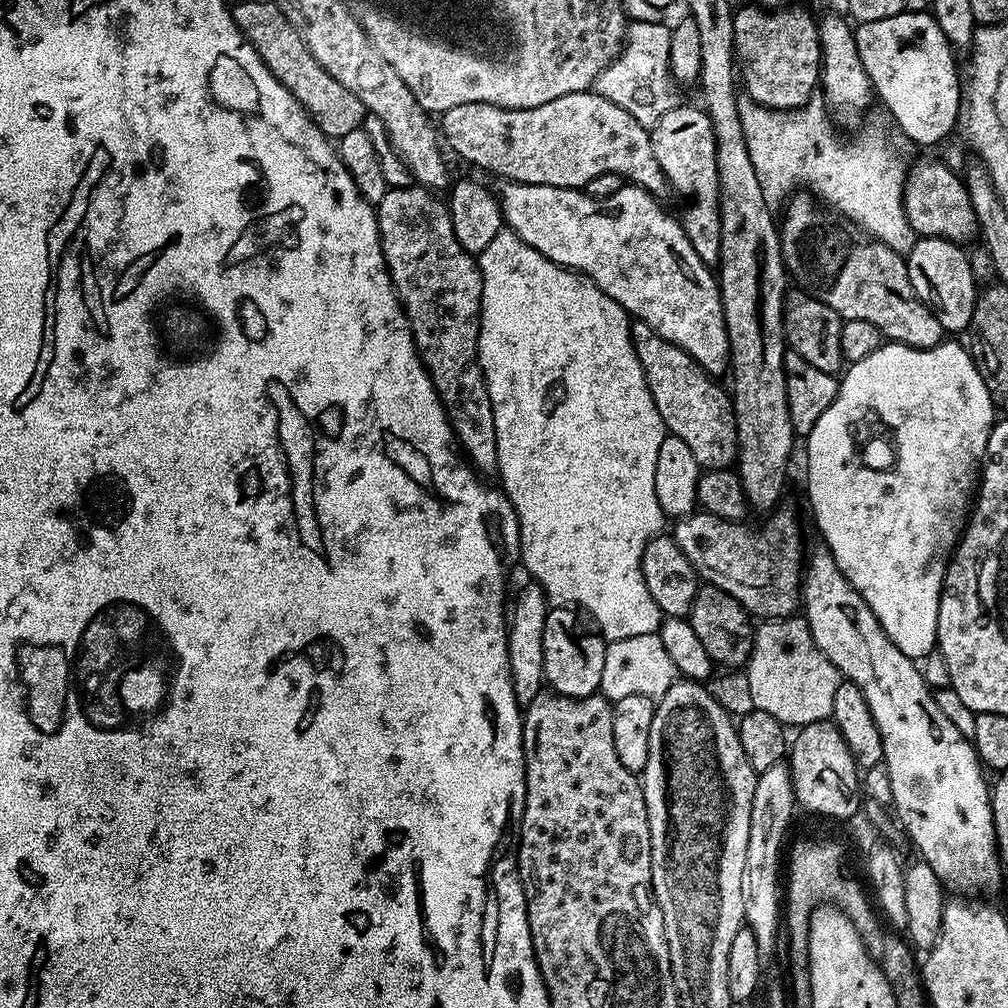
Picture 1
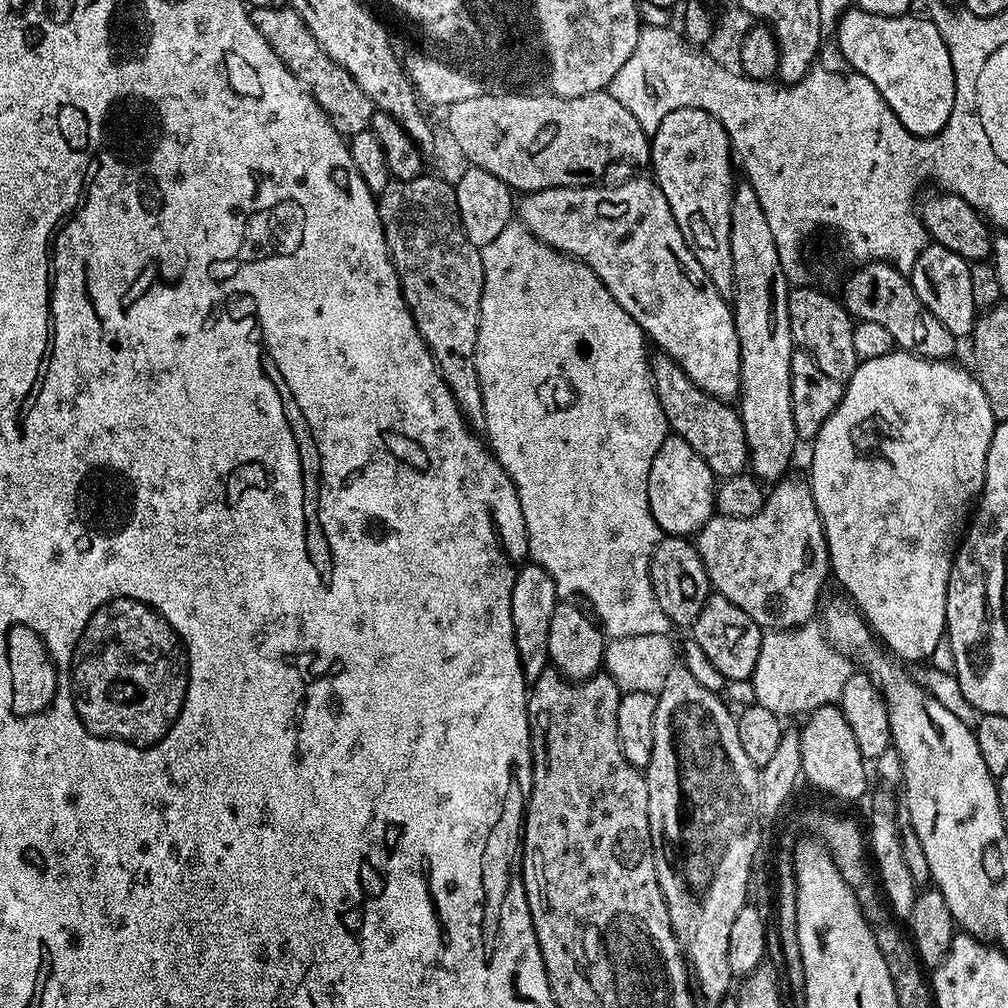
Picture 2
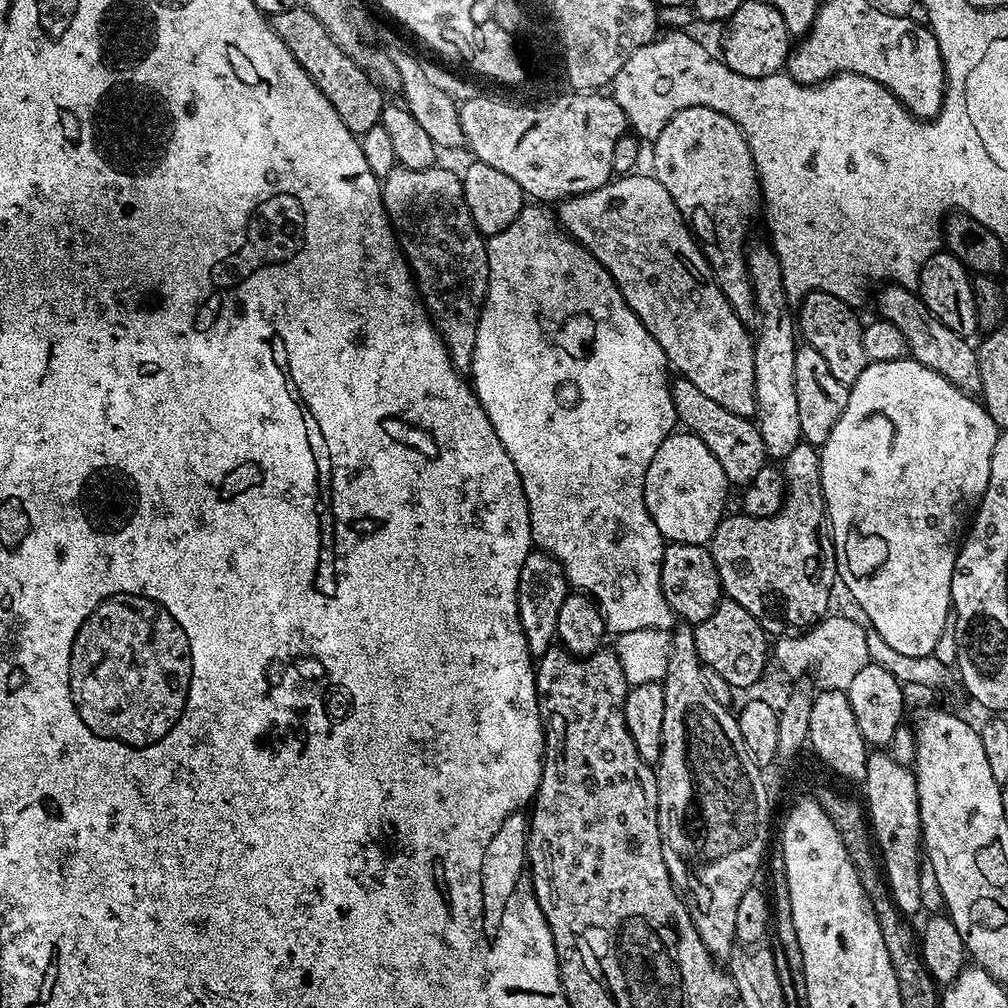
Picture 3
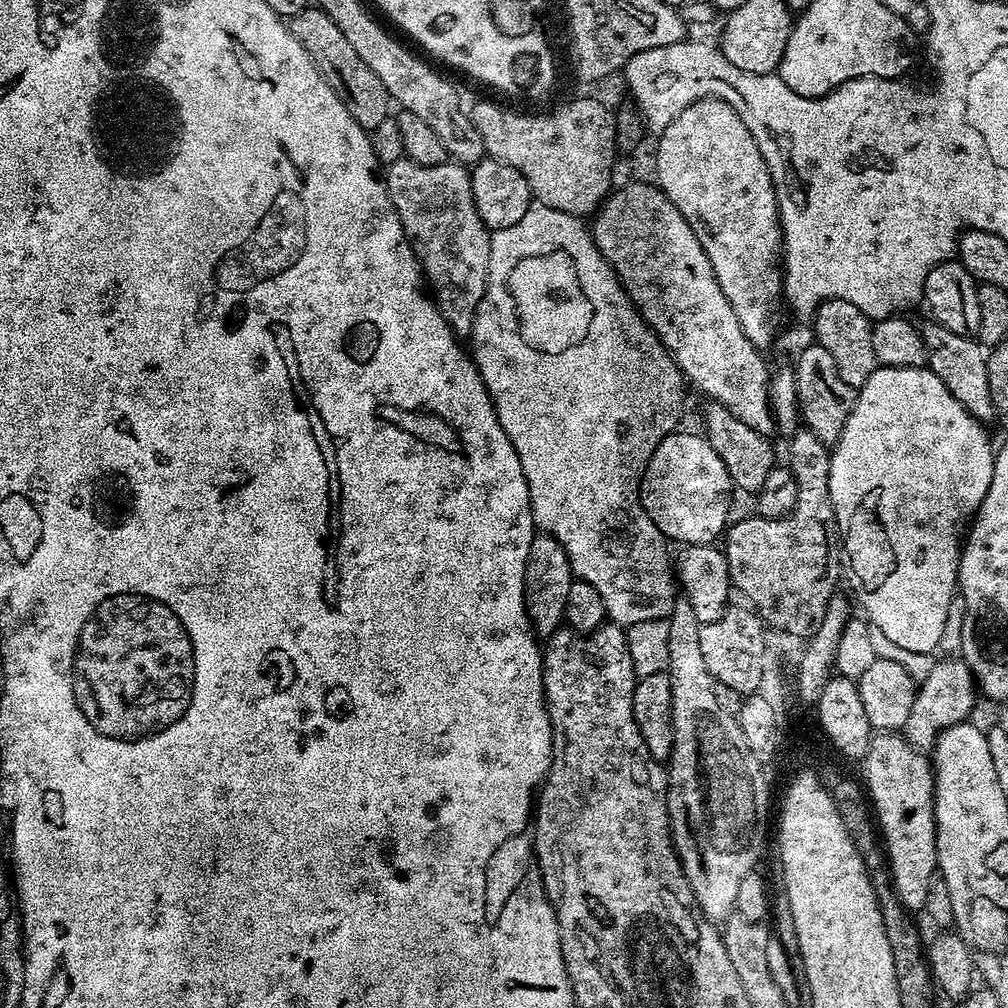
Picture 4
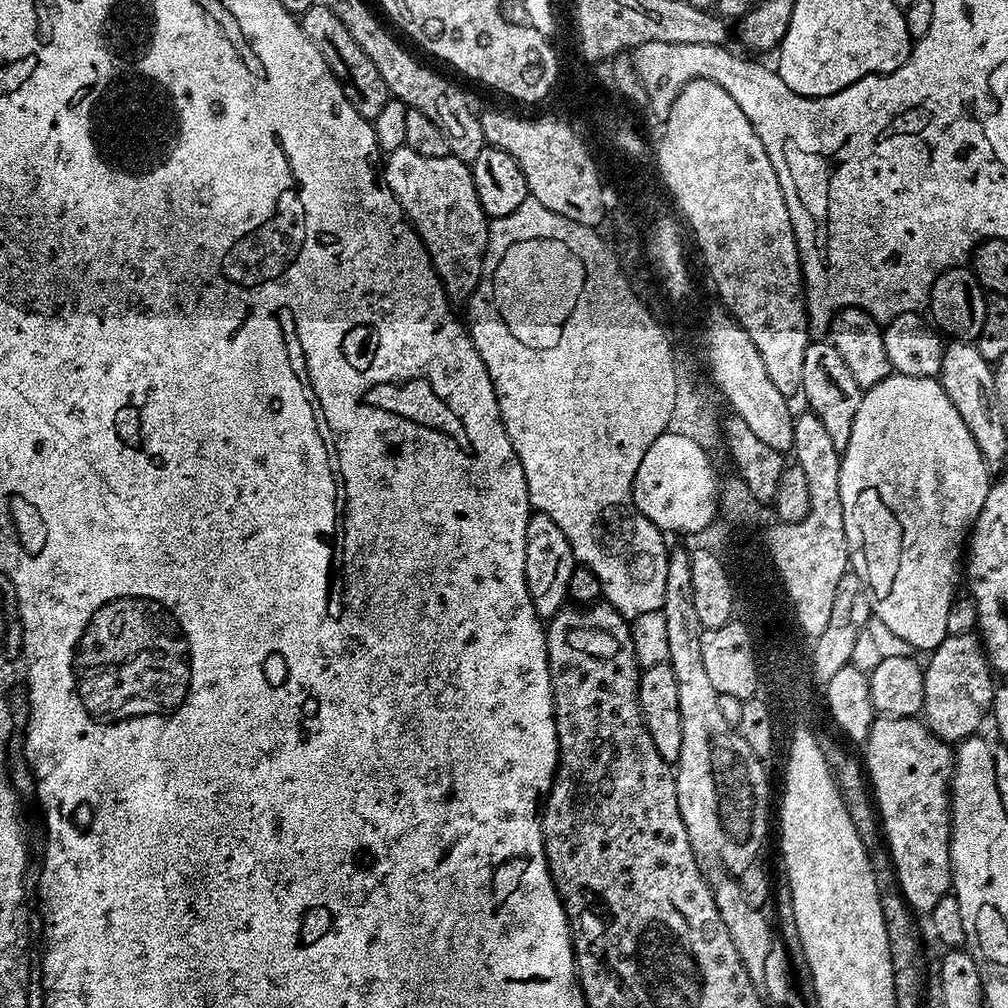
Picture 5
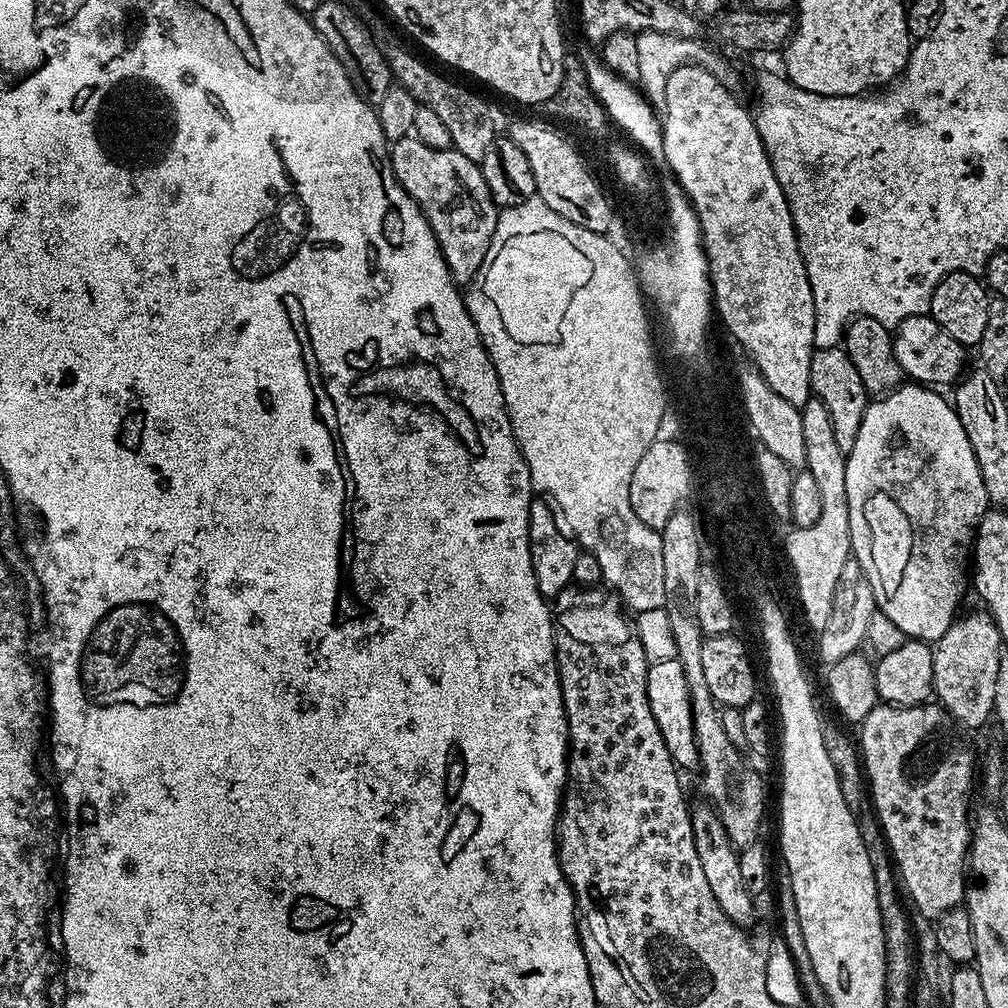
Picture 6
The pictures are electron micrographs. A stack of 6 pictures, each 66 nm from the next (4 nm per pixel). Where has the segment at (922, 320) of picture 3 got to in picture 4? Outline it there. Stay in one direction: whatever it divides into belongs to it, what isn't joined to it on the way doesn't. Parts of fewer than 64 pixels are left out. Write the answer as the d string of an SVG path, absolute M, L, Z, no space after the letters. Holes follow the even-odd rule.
M935 322L919 325L920 341L924 344L926 366L958 398L960 405L976 420L995 421L996 411L990 398L990 378L986 378L986 352L973 337L954 334L946 326Z

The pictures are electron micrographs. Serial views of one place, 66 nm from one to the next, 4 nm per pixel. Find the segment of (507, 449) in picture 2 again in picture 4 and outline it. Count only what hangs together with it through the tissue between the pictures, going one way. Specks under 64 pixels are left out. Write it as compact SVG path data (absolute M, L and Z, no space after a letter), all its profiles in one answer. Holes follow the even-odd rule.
M536 202L533 203L532 207L526 210L526 214L522 214L522 218L519 222L514 222L514 226L495 229L495 231L491 233L491 237L492 245L490 246L488 281L486 282L486 290L482 294L482 302L476 311L476 321L472 323L472 335L470 337L472 349L470 348L470 352L476 361L476 369L480 371L482 382L490 394L492 405L496 408L498 422L502 426L502 430L506 430L506 434L510 438L510 442L514 446L514 450L522 462L522 470L526 474L526 482L528 483L528 489L530 490L530 506L532 507L532 519L535 527L543 530L545 533L551 534L552 537L554 537L554 539L564 547L566 554L568 555L568 561L572 563L573 573L578 574L579 579L590 582L594 588L598 590L598 594L602 595L605 615L611 620L611 623L627 626L629 624L637 624L643 620L665 619L672 615L672 605L674 603L674 595L672 596L671 590L668 589L670 586L673 587L674 584L673 577L670 575L670 552L668 556L667 548L669 545L667 539L654 525L654 522L650 522L650 518L642 506L642 502L640 501L640 479L644 476L644 471L650 462L650 458L654 454L654 450L661 444L661 442L663 442L664 439L672 435L673 432L677 431L677 429L681 427L680 415L684 412L684 388L686 389L684 373L681 372L680 368L676 365L675 358L668 353L667 348L664 347L664 343L656 337L655 332L653 332L652 329L648 327L648 323L642 319L638 309L632 305L632 300L628 296L628 291L626 291L620 284L620 280L616 276L616 271L608 265L606 258L598 250L598 246L595 242L592 241L592 233L586 227L585 221L581 219L581 217L571 216L562 210L554 210L550 206Z

